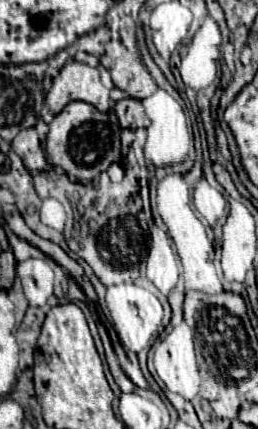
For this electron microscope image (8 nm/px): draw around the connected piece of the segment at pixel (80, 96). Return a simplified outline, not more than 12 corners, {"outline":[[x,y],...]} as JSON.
{"outline":[[65,62],[45,100],[59,114],[73,100],[109,110],[99,70]]}

